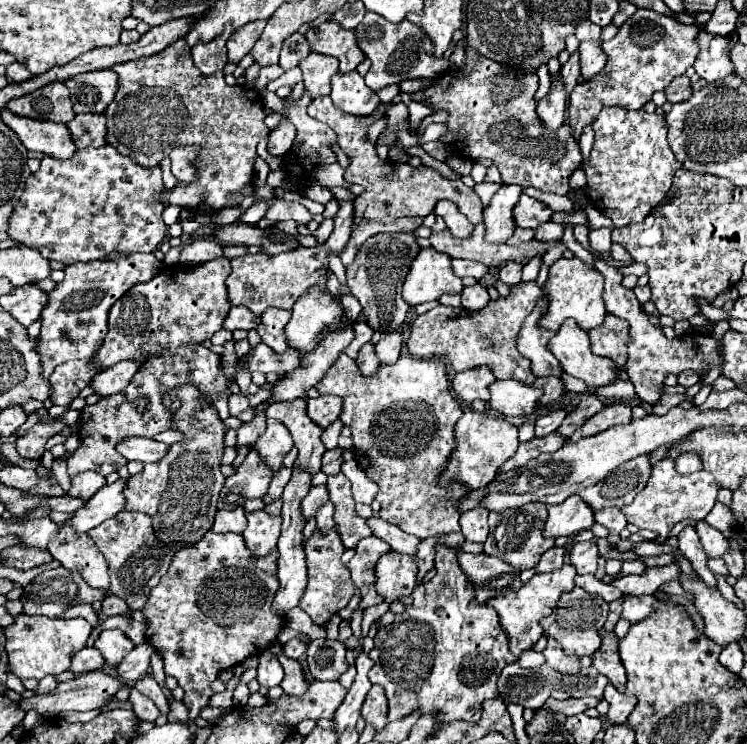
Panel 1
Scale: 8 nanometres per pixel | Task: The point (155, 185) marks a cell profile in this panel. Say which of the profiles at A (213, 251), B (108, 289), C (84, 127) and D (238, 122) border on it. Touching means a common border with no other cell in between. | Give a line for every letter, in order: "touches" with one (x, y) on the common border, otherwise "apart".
A: apart
B: touches (109, 256)
C: touches (92, 146)
D: touches (130, 158)

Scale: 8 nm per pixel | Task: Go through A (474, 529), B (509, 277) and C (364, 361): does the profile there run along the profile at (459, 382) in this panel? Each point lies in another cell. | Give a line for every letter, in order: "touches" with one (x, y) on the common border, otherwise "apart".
A: apart
B: apart
C: apart

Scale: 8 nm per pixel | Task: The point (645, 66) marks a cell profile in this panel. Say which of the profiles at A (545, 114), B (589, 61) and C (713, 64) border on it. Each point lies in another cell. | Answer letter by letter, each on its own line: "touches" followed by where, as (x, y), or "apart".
A: touches (566, 109)
B: touches (603, 66)
C: touches (698, 47)

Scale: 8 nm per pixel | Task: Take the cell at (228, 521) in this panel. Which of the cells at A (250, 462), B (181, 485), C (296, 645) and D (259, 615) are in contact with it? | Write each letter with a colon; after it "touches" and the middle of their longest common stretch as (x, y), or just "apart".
A: touches (230, 509)
B: touches (213, 520)
C: apart
D: touches (225, 532)

